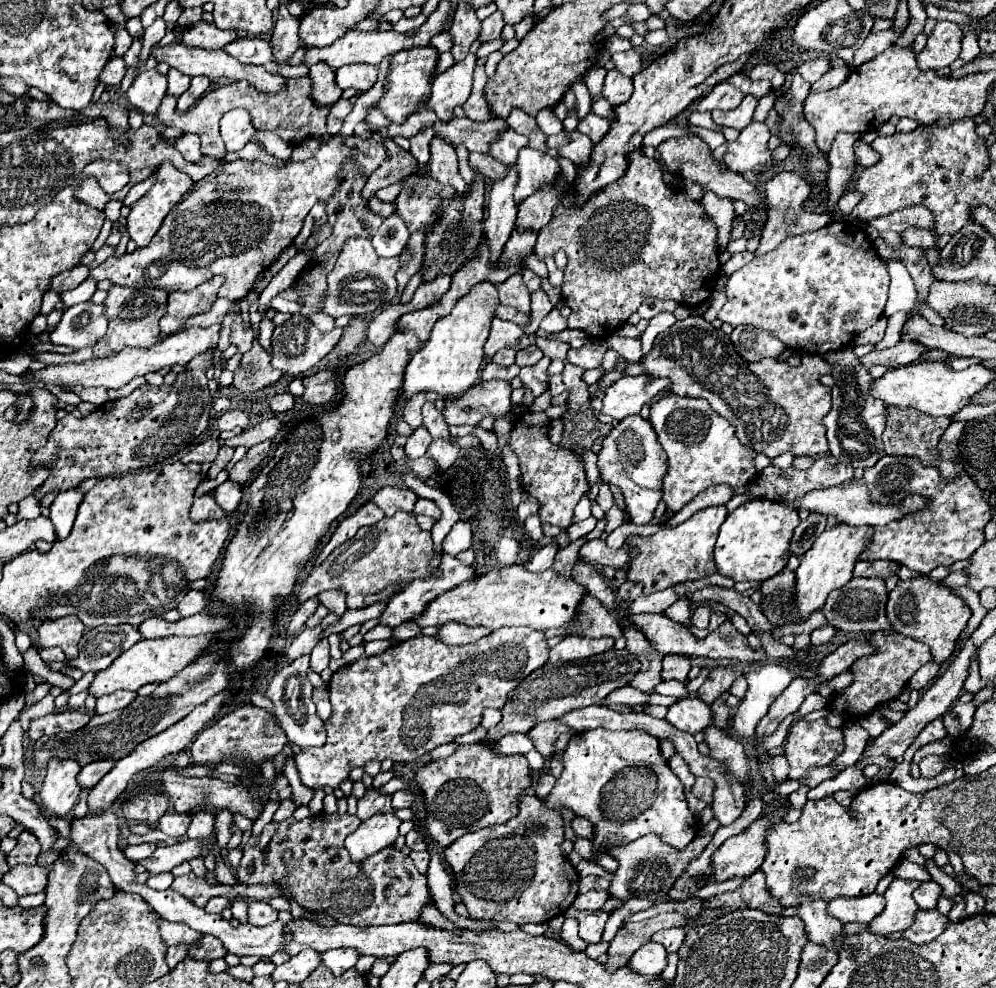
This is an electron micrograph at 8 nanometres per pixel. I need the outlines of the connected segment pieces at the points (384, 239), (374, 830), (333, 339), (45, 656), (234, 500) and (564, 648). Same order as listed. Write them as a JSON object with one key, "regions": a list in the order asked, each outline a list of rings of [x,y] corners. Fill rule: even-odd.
{"regions":[[[[392,214],[390,218],[386,218],[382,222],[382,226],[374,234],[372,242],[374,242],[376,252],[382,258],[392,258],[392,256],[398,256],[402,252],[408,238],[410,238],[410,232],[408,232],[404,220],[400,220],[398,214]]],[[[394,812],[388,814],[376,814],[368,820],[364,820],[356,832],[352,832],[346,838],[348,854],[354,862],[362,862],[368,856],[374,856],[382,848],[388,848],[398,838],[398,826],[400,820],[394,816]]],[[[292,318],[288,322],[284,322],[282,326],[274,328],[274,336],[272,336],[272,366],[282,370],[284,374],[292,374],[292,376],[300,376],[304,372],[308,372],[310,368],[314,368],[332,348],[334,344],[340,340],[342,336],[342,328],[334,328],[330,332],[320,332],[318,328],[314,328],[306,318]]],[[[42,648],[40,656],[48,664],[52,664],[52,662],[64,662],[66,660],[66,656],[64,656],[64,652],[60,648]]],[[[232,480],[222,482],[222,484],[216,486],[214,490],[210,490],[208,494],[218,502],[218,506],[220,506],[226,514],[234,512],[236,506],[238,506],[238,502],[240,502],[240,498],[242,498],[242,494],[240,494],[240,486],[234,484]]],[[[576,634],[566,636],[560,644],[550,648],[550,662],[572,662],[588,656],[596,656],[614,646],[612,638],[580,638]]]]}

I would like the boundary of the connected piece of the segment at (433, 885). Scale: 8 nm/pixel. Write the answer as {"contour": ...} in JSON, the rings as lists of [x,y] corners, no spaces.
{"contour":[[[430,850],[430,866],[428,866],[428,888],[432,892],[432,898],[434,898],[434,904],[436,908],[448,918],[452,920],[456,926],[466,926],[466,928],[472,928],[472,930],[488,930],[488,928],[494,928],[498,922],[494,920],[476,920],[476,918],[462,918],[454,912],[454,900],[448,900],[448,894],[452,894],[452,880],[450,880],[450,874],[440,858],[438,852]]]}

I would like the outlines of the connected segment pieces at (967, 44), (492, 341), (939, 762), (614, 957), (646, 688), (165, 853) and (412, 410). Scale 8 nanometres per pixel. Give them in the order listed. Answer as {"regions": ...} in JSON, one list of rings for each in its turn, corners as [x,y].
{"regions":[[[[966,30],[962,39],[962,49],[960,58],[966,60],[966,62],[972,62],[980,52],[980,46],[978,45],[977,34],[972,30]]],[[[494,316],[490,336],[484,344],[484,352],[488,358],[492,358],[500,348],[522,350],[530,344],[532,344],[530,336],[524,334],[524,330],[518,324],[512,324],[512,322],[506,322],[506,320],[500,320],[498,316]]],[[[926,756],[926,758],[922,758],[922,762],[918,764],[920,766],[920,774],[924,776],[924,778],[932,778],[932,776],[936,776],[938,772],[942,772],[944,770],[944,760],[940,758],[940,756]]],[[[662,914],[644,922],[634,922],[634,924],[624,924],[614,940],[610,942],[608,954],[608,968],[616,970],[618,966],[628,964],[630,956],[636,952],[636,948],[640,948],[644,942],[650,942],[650,936],[662,928],[672,928],[672,926],[684,926],[690,918],[682,916],[682,914]]],[[[622,620],[622,628],[624,628],[624,638],[626,638],[626,648],[640,662],[640,670],[632,678],[630,686],[634,686],[640,692],[650,694],[656,688],[656,684],[662,682],[662,676],[660,676],[660,672],[662,672],[662,654],[656,652],[656,648],[652,648],[652,644],[648,644],[648,640],[644,640],[642,632],[628,626],[628,622]]],[[[186,840],[186,842],[174,844],[174,846],[164,846],[164,848],[158,846],[148,860],[136,862],[136,864],[144,866],[152,874],[154,872],[170,872],[174,866],[178,866],[190,858],[196,858],[200,854],[202,854],[200,842],[198,840]]],[[[430,392],[430,394],[414,396],[414,398],[404,406],[404,410],[402,410],[402,416],[404,416],[404,420],[410,424],[412,430],[416,430],[416,428],[422,426],[422,412],[420,412],[420,410],[422,410],[424,402],[434,402],[432,392]]]]}

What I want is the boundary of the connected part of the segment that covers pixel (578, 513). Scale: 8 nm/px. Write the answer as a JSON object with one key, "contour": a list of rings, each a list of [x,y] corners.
{"contour":[[[587,491],[580,499],[577,506],[574,509],[573,521],[578,522],[585,520],[586,517],[589,516],[590,509],[591,509],[591,504],[589,501],[589,491]]]}

